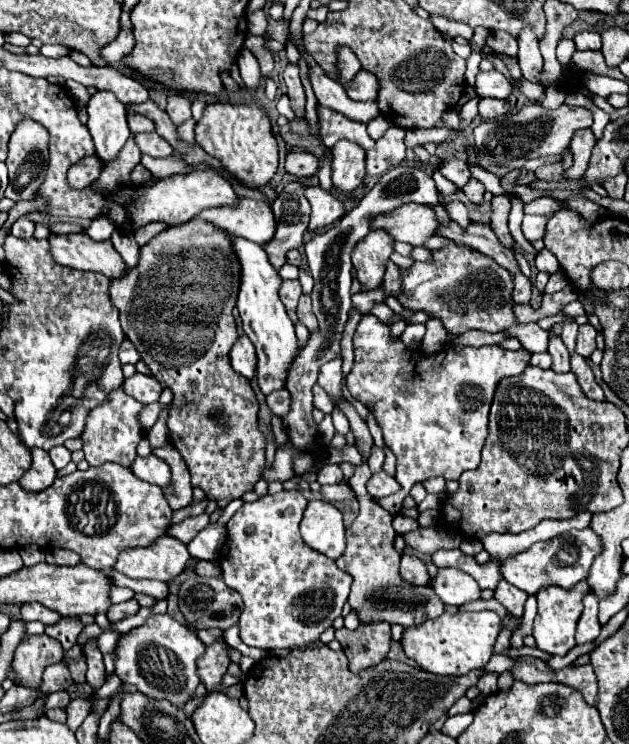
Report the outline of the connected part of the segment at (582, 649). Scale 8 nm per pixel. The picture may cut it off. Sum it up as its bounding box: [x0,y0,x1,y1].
[546,642,598,670]

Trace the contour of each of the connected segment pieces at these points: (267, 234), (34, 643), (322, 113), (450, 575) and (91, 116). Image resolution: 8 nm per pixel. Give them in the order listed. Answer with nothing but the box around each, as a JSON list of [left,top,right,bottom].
[[198,197,276,245],[14,635,64,689],[318,107,374,149],[430,569,482,607],[88,91,130,163]]

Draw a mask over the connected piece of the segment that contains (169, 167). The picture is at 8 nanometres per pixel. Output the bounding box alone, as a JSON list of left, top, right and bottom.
[142,155,190,179]

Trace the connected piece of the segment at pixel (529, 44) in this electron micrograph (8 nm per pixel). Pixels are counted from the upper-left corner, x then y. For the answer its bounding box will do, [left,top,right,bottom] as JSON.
[518,29,542,83]

